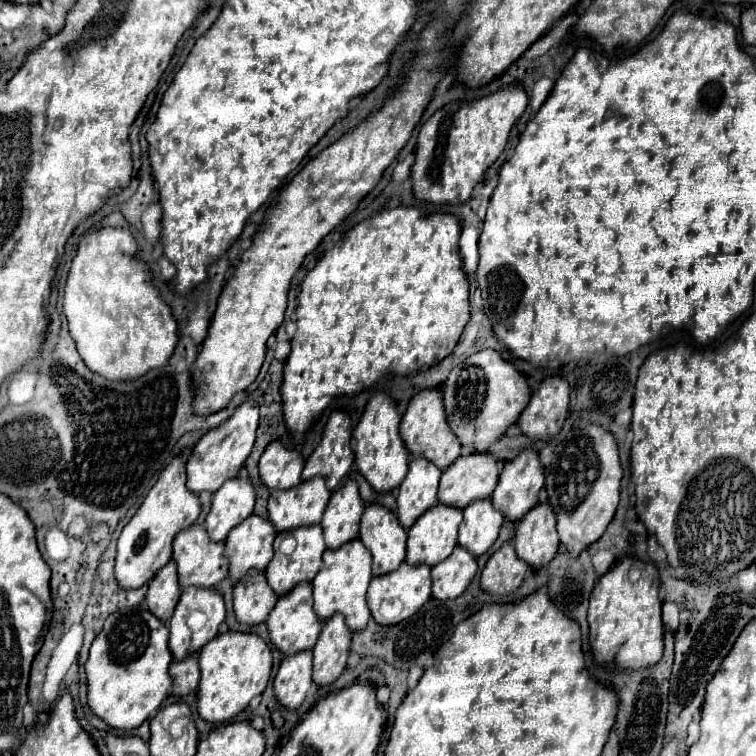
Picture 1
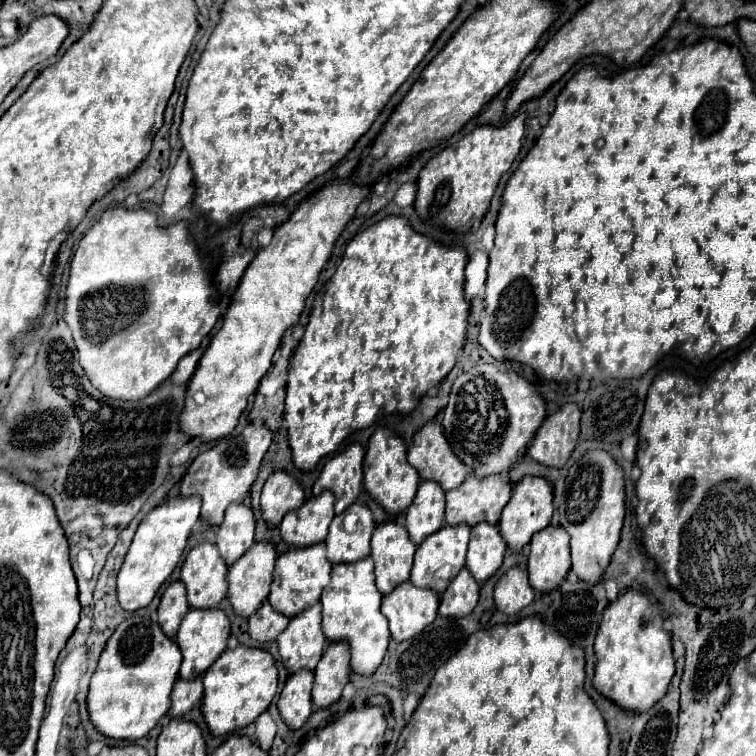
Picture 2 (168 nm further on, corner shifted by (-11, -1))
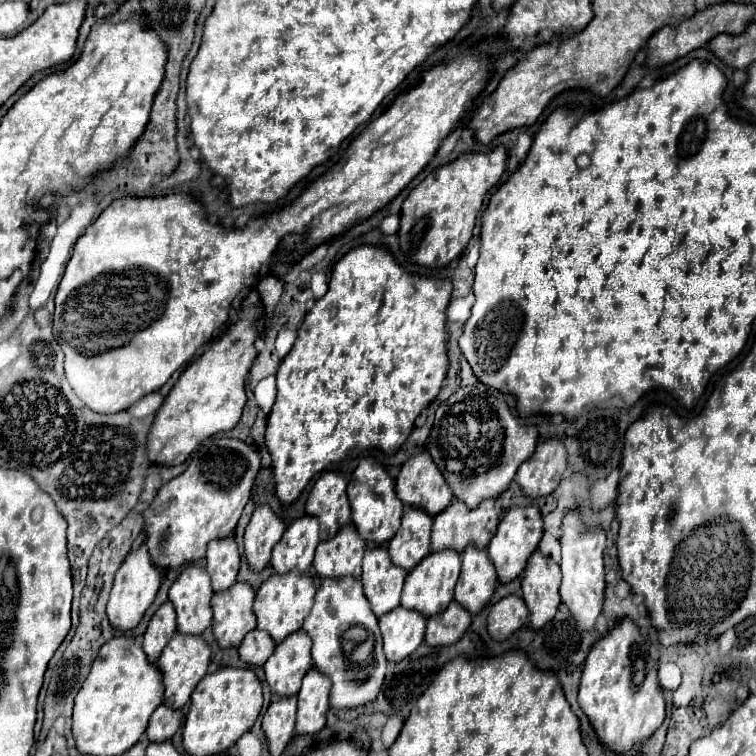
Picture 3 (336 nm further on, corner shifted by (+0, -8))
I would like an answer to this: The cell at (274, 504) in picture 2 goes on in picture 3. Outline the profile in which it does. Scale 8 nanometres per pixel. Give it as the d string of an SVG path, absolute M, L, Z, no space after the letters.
M258 505L254 509L244 533L244 553L254 571L262 571L270 563L270 551L280 541L284 529L284 519L268 505Z

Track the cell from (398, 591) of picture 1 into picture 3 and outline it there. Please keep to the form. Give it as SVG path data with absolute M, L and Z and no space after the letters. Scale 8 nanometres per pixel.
M402 605L392 609L388 615L378 617L378 623L388 661L400 661L408 657L424 639L426 617Z

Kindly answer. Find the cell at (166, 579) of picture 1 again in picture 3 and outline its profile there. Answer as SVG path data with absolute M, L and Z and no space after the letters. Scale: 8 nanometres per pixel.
M170 601L162 603L160 609L152 615L148 629L144 633L144 651L152 663L158 661L162 649L170 641L170 637L176 633L176 613Z

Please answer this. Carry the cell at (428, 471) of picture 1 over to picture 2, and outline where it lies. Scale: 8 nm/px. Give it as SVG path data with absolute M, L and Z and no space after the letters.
M421 482L413 504L405 514L405 528L413 544L445 526L445 492L437 482Z

